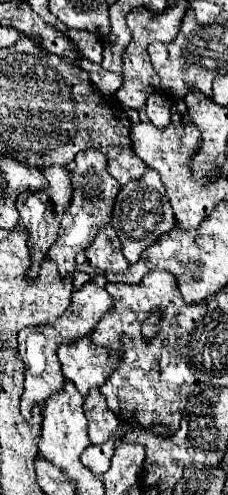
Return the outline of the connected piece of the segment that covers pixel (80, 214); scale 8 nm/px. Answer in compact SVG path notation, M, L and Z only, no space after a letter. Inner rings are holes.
M97 149L81 151L81 155L77 155L77 159L75 159L75 169L73 169L73 191L75 193L73 193L73 199L61 219L57 241L53 243L53 247L47 253L57 263L61 277L73 275L75 255L79 251L83 251L85 247L89 247L89 243L93 241L93 237L97 235L101 225L111 221L113 203L115 203L115 197L117 197L121 185L107 173L105 163L107 163L107 159Z

